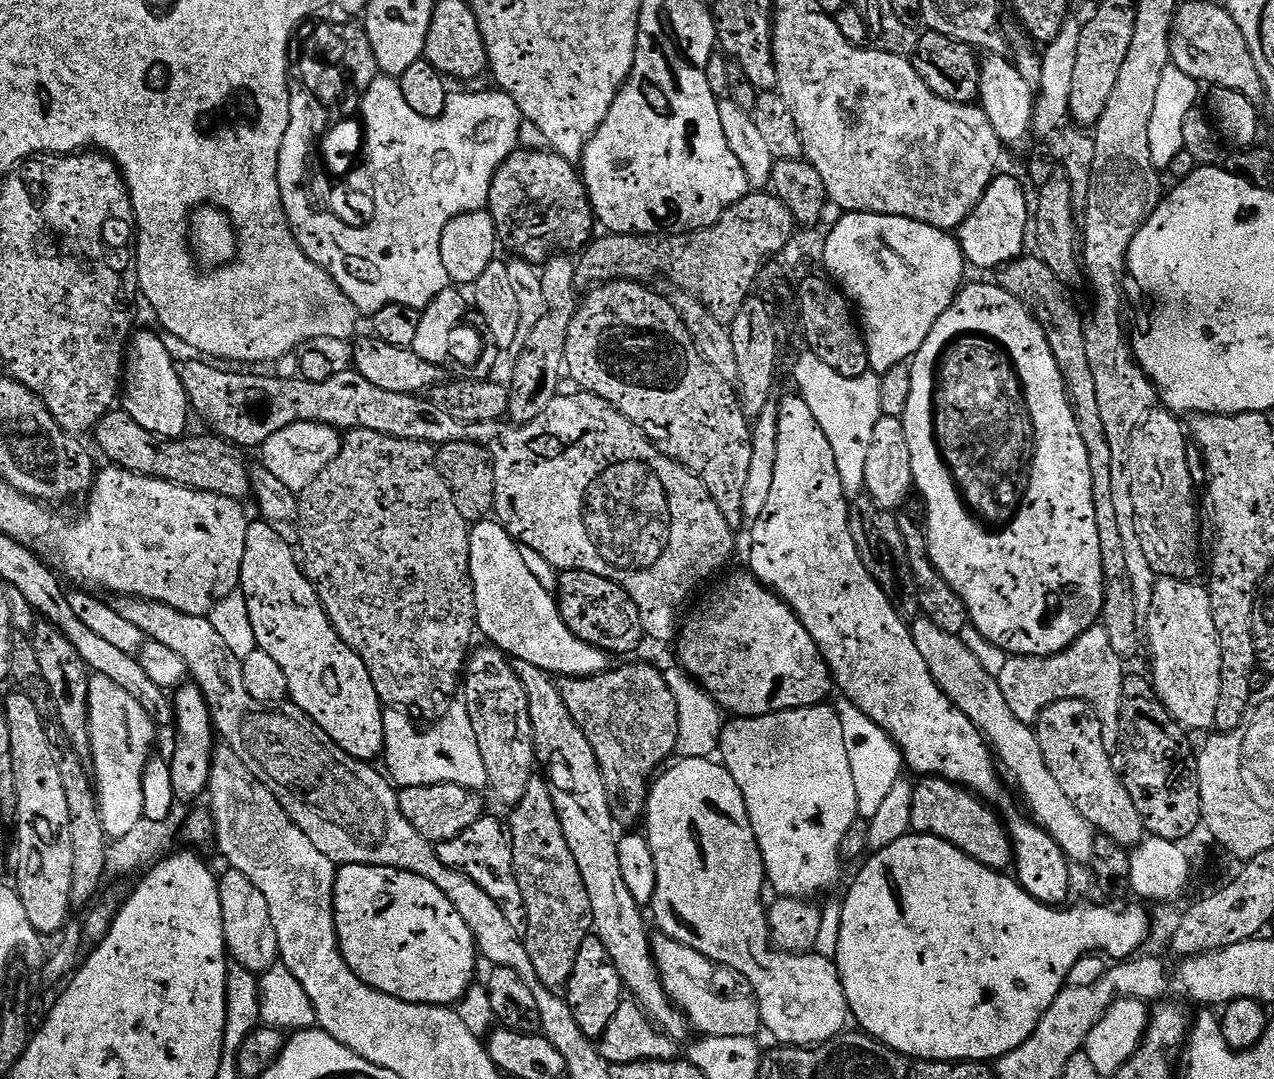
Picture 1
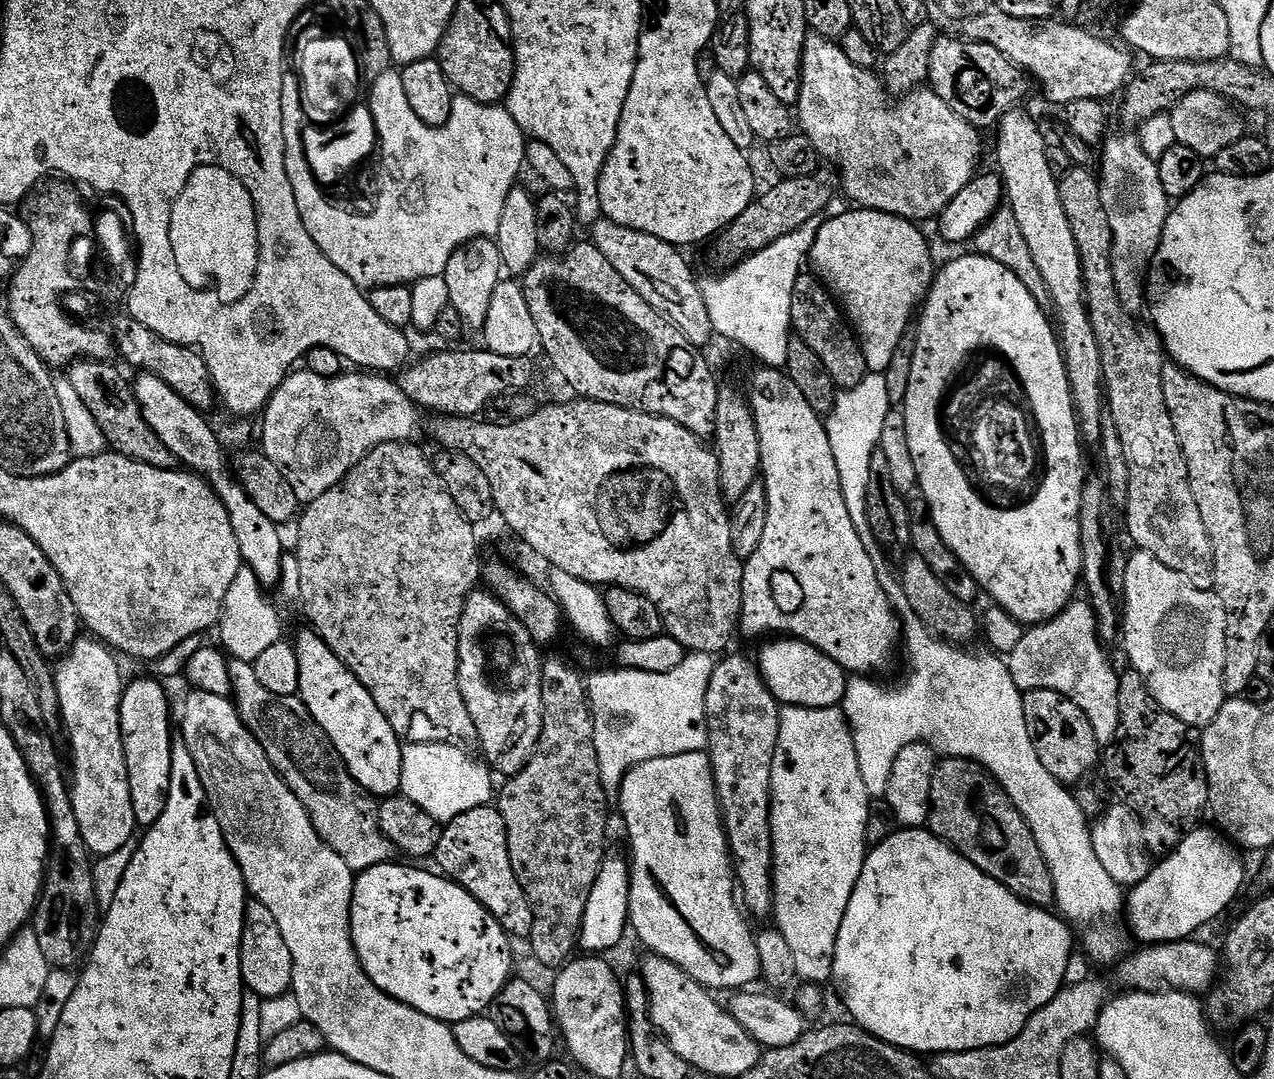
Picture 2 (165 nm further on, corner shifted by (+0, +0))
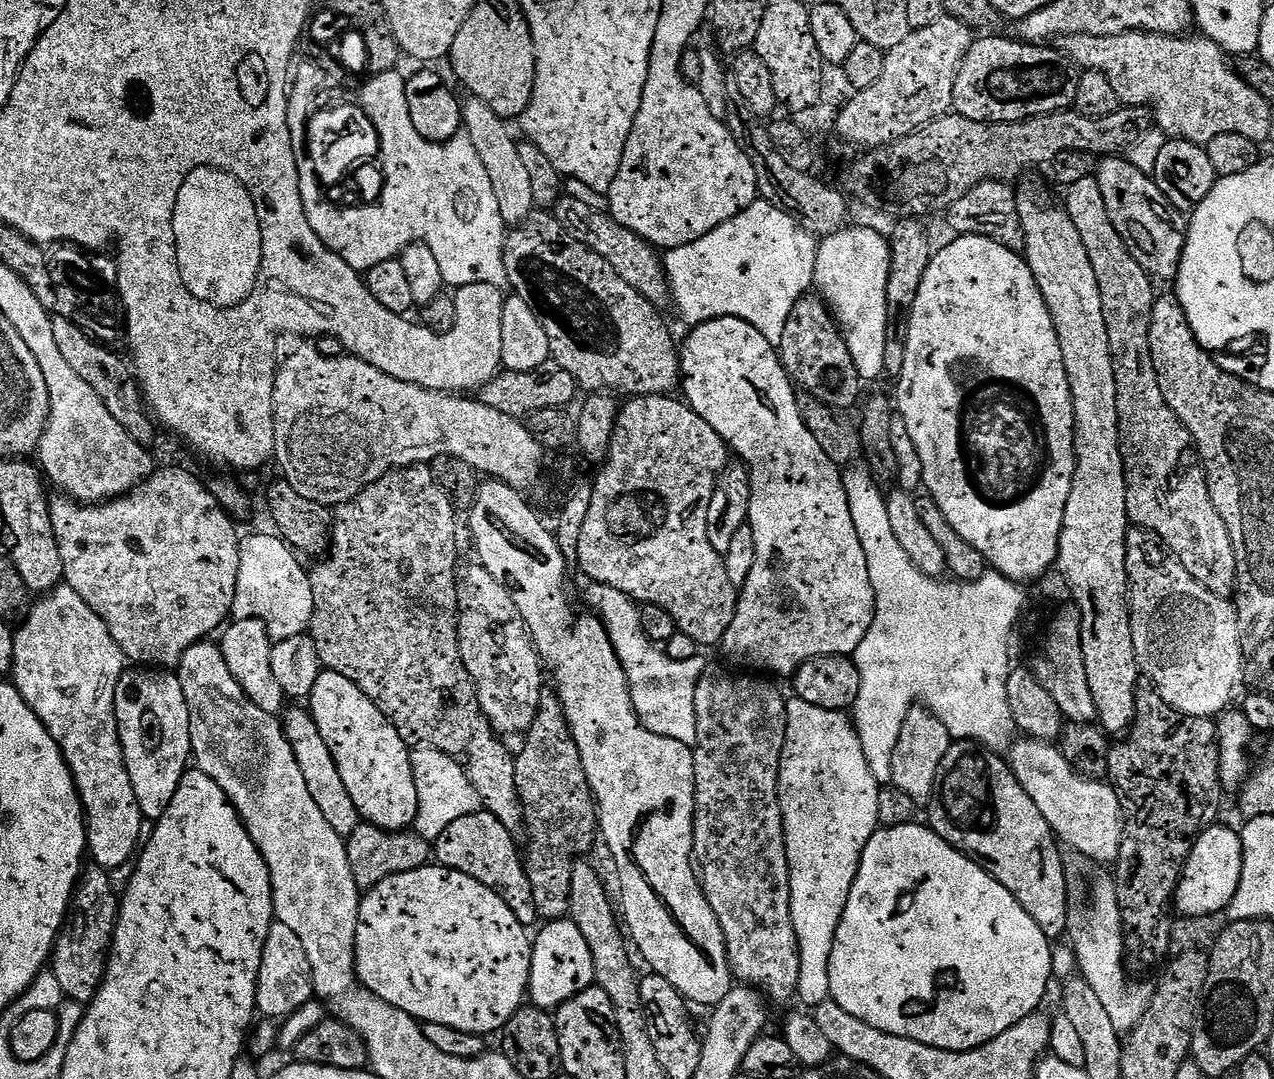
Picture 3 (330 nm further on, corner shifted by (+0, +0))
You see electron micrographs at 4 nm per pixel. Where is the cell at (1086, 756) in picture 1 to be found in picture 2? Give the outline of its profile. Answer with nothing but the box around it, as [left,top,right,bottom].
[1024,690,1102,785]

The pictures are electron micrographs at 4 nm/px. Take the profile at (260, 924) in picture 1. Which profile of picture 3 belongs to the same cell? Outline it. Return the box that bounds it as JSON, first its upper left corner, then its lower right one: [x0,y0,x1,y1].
[256,923,313,1018]

